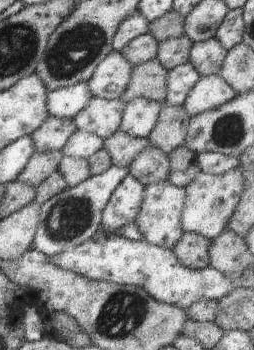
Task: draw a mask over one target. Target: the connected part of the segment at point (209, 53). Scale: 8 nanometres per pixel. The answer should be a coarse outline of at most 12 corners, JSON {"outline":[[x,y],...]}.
{"outline":[[216,37],[193,42],[189,62],[199,75],[218,75],[228,50]]}

